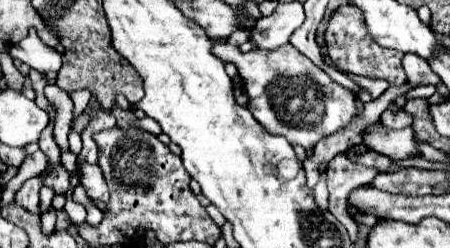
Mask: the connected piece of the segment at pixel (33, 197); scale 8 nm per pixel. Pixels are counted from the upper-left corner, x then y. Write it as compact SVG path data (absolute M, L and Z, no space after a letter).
M46 165L46 169L44 169L40 175L28 179L28 181L18 189L18 193L16 193L18 205L24 207L24 209L28 209L30 213L36 213L36 215L40 215L40 209L38 209L38 193L40 193L40 189L42 189L42 179L40 179L40 177L42 177L44 173L48 173L48 165Z

